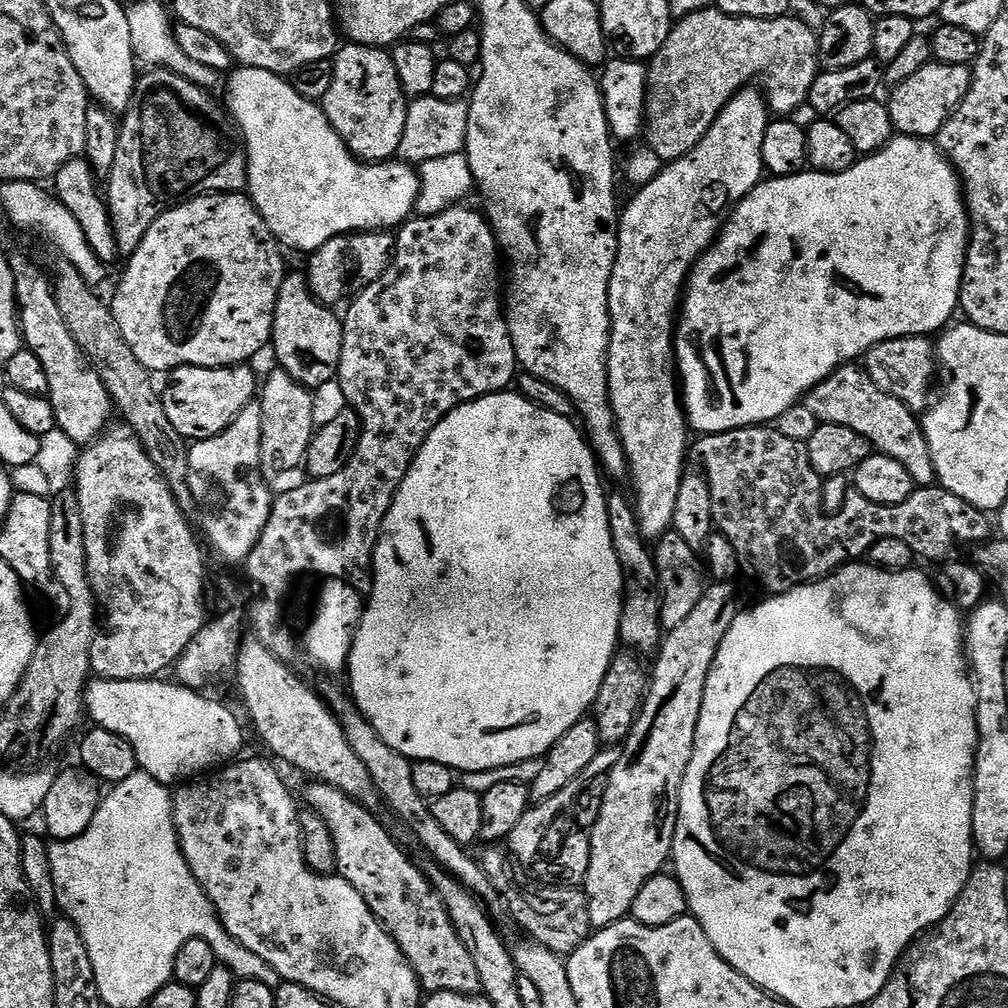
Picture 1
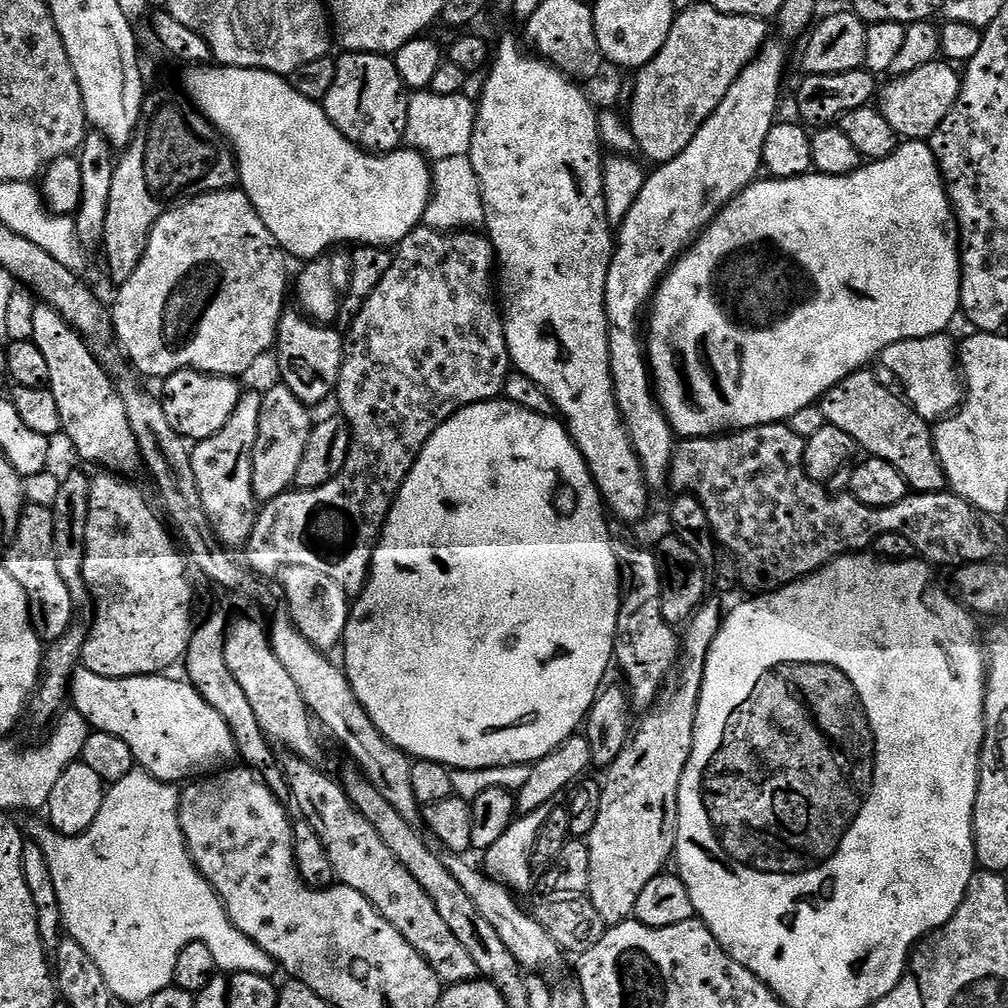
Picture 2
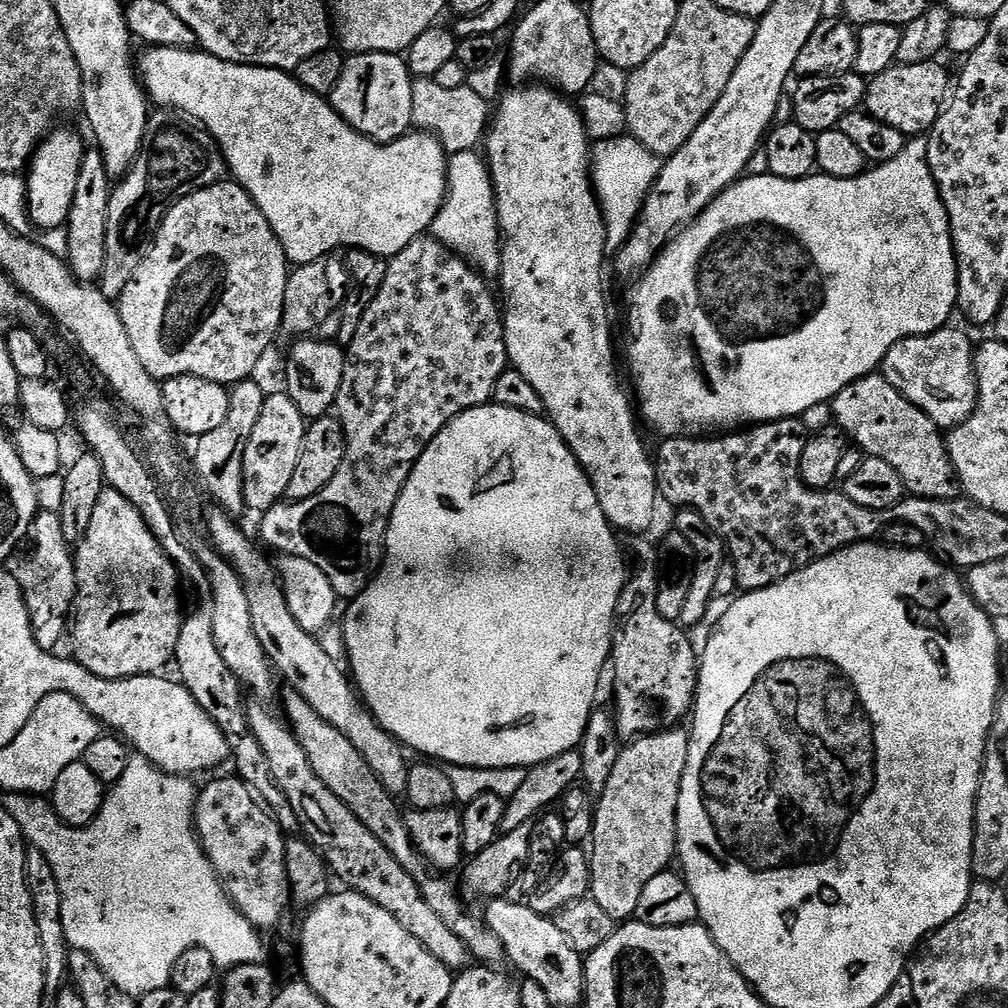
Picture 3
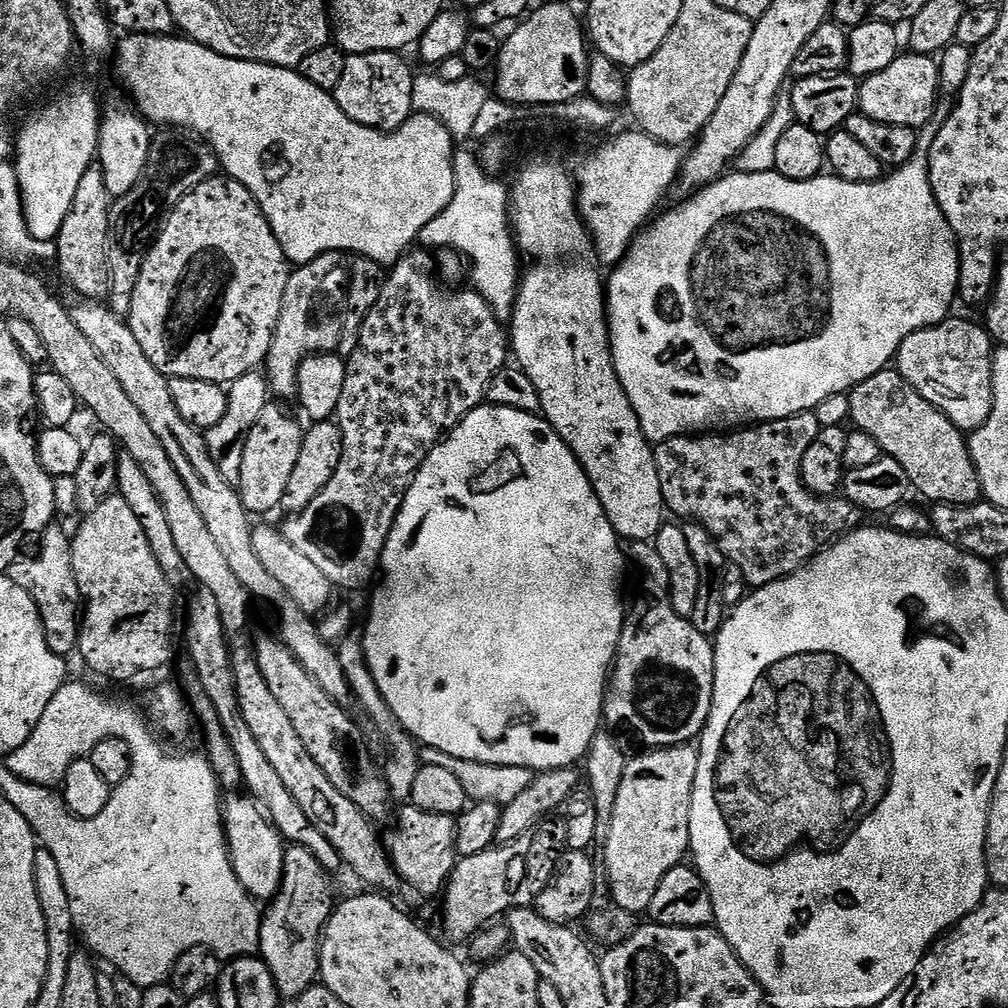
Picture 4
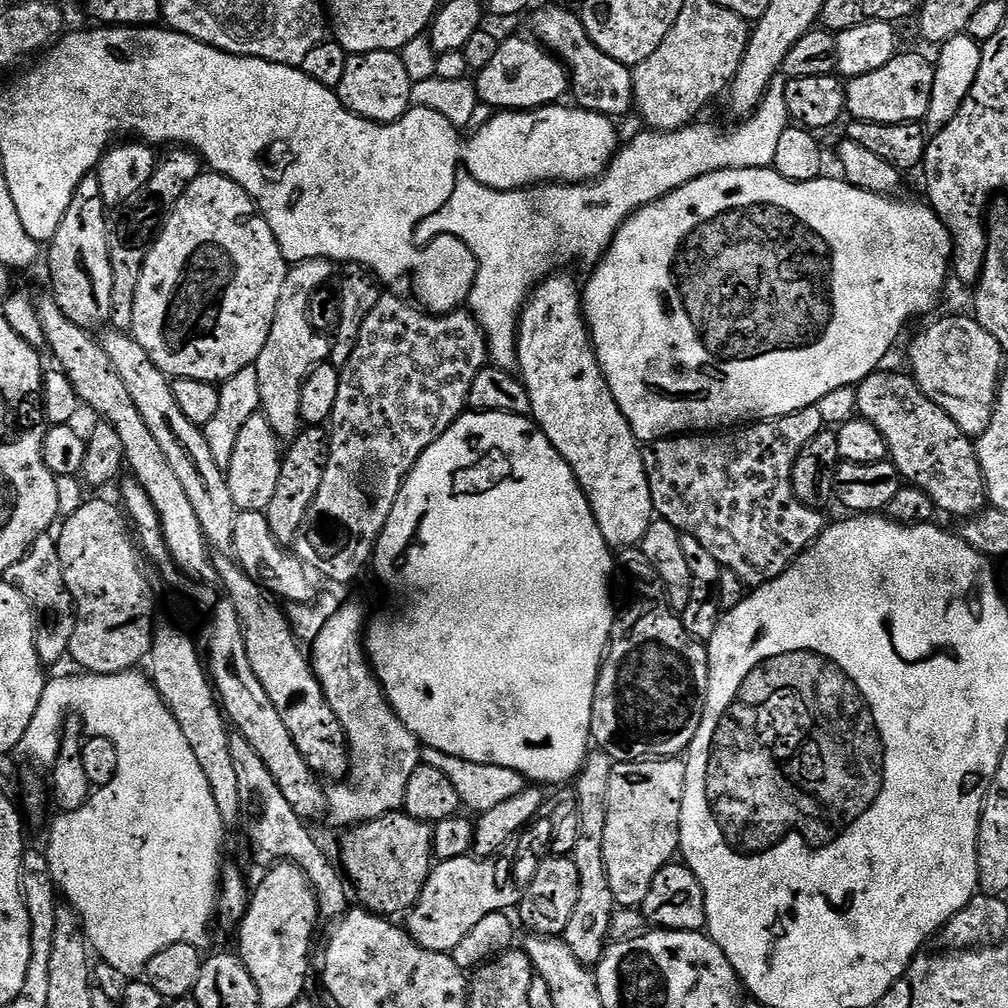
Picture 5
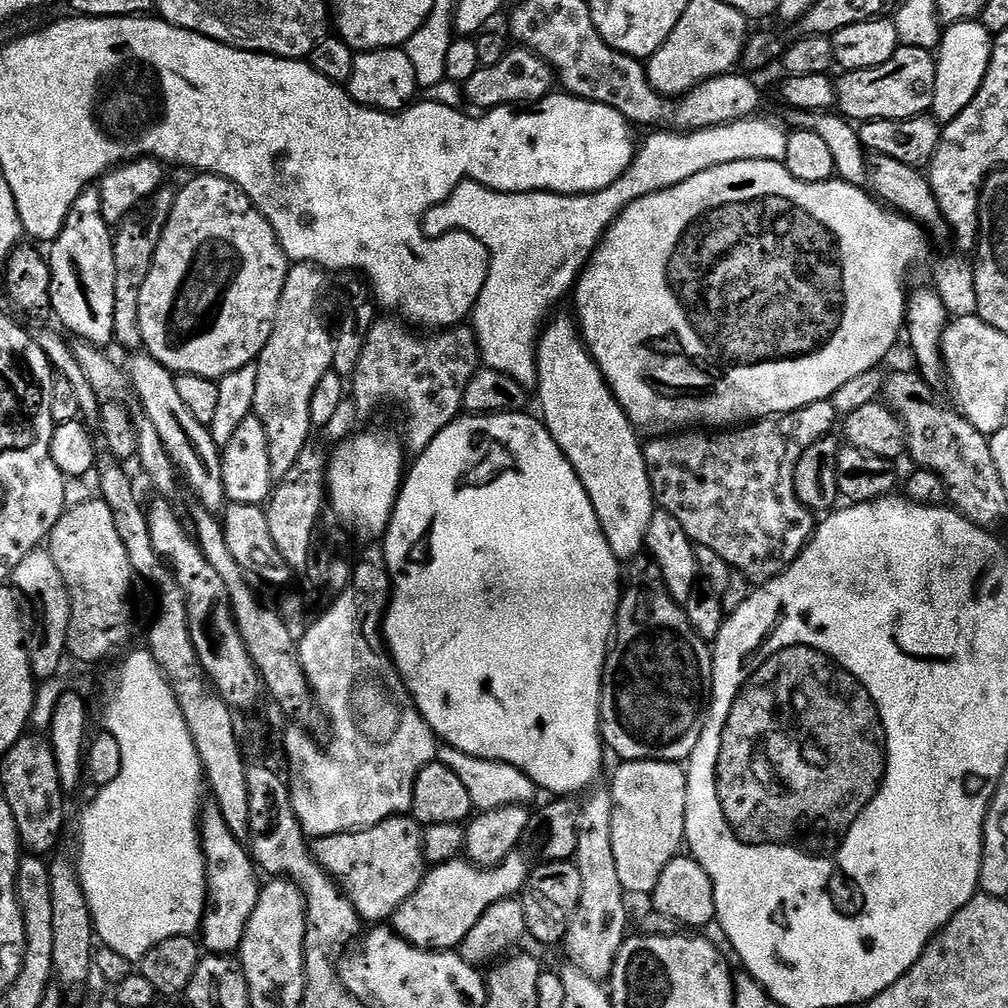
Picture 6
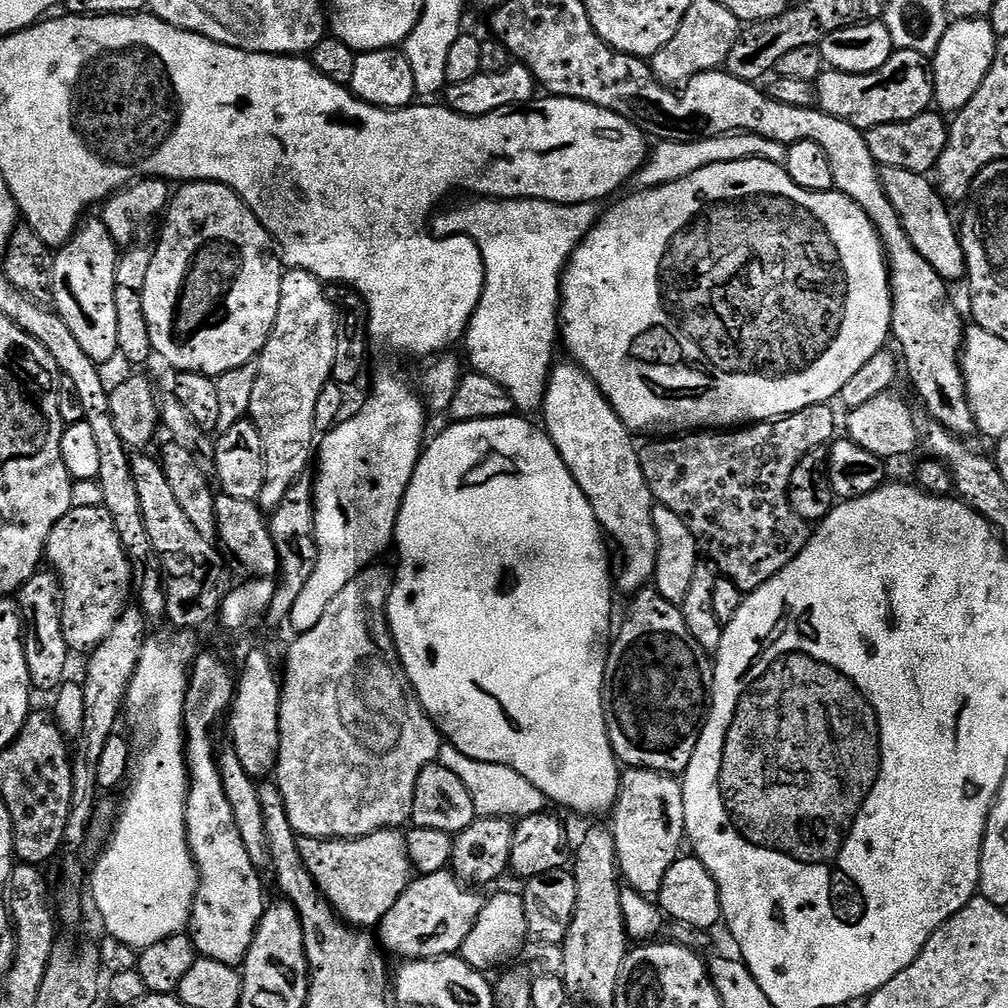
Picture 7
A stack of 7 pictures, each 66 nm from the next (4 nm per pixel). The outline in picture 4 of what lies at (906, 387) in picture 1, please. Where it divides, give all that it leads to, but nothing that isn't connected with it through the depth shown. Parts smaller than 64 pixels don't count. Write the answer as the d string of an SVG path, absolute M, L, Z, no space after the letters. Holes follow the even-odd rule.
M949 318L932 328L911 332L894 357L895 371L965 434L988 421L992 409L992 353L994 341L987 329L968 320Z

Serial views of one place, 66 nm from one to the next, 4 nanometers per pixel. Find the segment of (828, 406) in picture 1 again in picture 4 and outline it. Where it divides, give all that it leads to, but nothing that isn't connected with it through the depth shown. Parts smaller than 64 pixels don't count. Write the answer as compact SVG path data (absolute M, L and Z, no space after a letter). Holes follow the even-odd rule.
M885 370L878 374L874 374L870 378L866 378L863 382L856 385L855 388L851 389L851 391L847 393L847 397L848 414L851 423L856 423L853 425L855 425L859 431L870 434L870 438L874 438L874 442L878 442L881 453L890 458L894 458L894 462L898 462L898 466L902 466L902 470L906 470L906 478L908 479L909 485L911 485L915 491L917 488L917 490L928 499L928 502L931 502L932 504L974 504L981 499L980 480L976 476L976 469L972 467L972 461L968 459L965 433L956 428L954 422L950 422L950 420L938 411L937 408L930 406L930 402L926 402L926 398L922 398L922 394L918 394L918 390L914 390L914 386L910 386L910 382L906 382L900 376L899 372L895 370Z

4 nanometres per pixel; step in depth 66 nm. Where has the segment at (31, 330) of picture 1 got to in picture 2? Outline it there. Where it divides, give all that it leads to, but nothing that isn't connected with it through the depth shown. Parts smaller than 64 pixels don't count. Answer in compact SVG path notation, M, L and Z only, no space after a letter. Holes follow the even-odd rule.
M49 304L35 305L32 312L32 343L42 350L50 366L48 387L58 402L58 414L62 417L60 431L70 436L81 461L101 464L101 469L116 474L141 471L140 447L130 430L130 418L126 418L126 406L120 397L113 377L107 367L96 361L94 353L88 349L89 341L71 328Z

